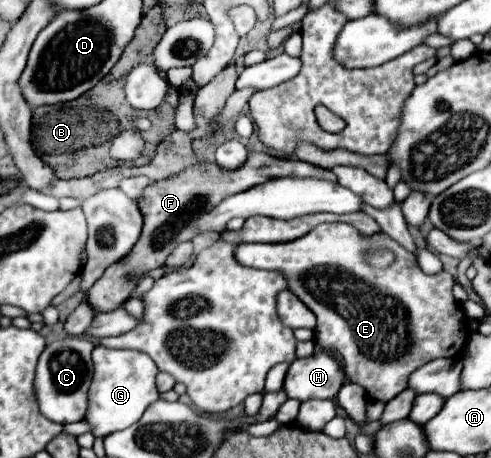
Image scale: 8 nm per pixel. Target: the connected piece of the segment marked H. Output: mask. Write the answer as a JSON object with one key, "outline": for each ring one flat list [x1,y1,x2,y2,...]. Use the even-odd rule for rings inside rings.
{"outline":[[316,352,308,358,296,358,290,364,288,374,284,378,284,390,288,398,306,402,312,398,330,400,338,394,344,384,344,372,338,362,330,356,330,352]]}

